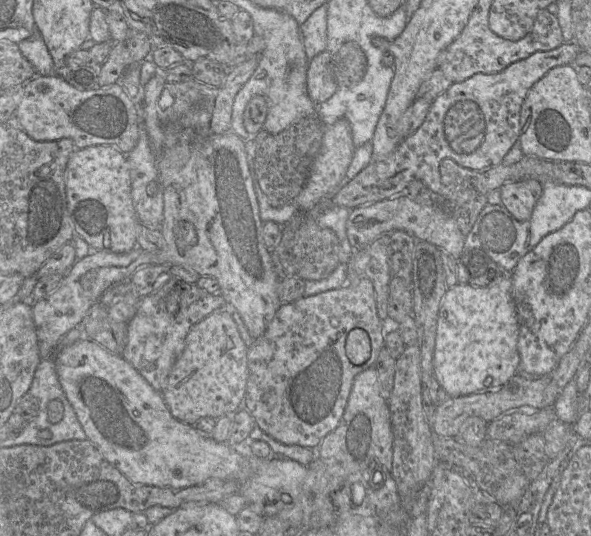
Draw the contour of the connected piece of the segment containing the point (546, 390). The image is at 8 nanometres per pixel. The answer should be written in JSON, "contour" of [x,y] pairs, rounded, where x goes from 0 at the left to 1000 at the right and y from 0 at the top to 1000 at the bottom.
{"contour":[[[880,698],[866,701],[853,718],[836,722],[834,729],[805,731],[795,737],[760,741],[736,763],[729,800],[734,812],[751,815],[777,815],[775,808],[782,789],[795,776],[807,776],[829,789],[861,765],[885,757],[919,763],[937,759],[948,735],[948,726],[931,703],[890,705]]]}

